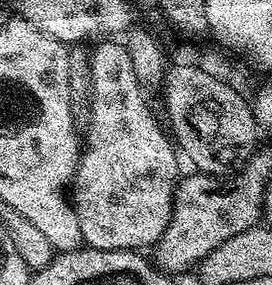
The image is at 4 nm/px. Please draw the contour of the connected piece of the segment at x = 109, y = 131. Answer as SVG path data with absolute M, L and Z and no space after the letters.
M104 39L93 45L96 46L91 46L88 54L92 76L92 114L86 130L88 142L83 142L79 165L71 181L71 203L77 211L83 244L87 248L144 251L155 246L170 223L172 196L182 173L176 162L178 149L170 140L165 126L156 122L151 107L144 102L145 90L135 74L126 45L116 39Z

